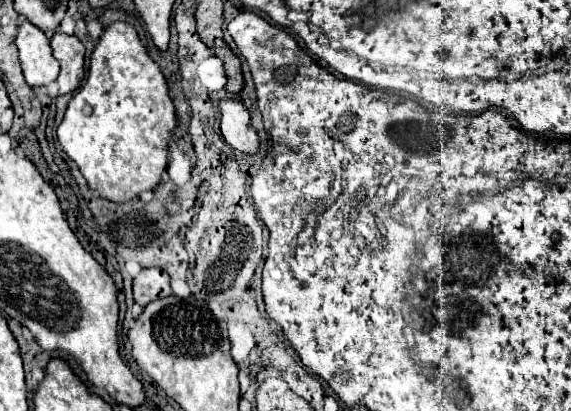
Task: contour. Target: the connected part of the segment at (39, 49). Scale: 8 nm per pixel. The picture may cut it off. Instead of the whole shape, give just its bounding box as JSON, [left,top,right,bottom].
[16,21,60,87]

